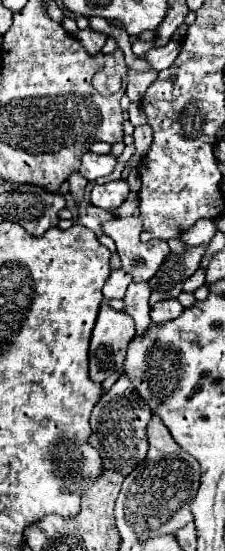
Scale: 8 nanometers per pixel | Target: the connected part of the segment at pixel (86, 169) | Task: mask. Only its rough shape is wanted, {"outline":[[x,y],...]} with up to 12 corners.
{"outline":[[86,152],[80,174],[94,182],[114,172],[118,158]]}

